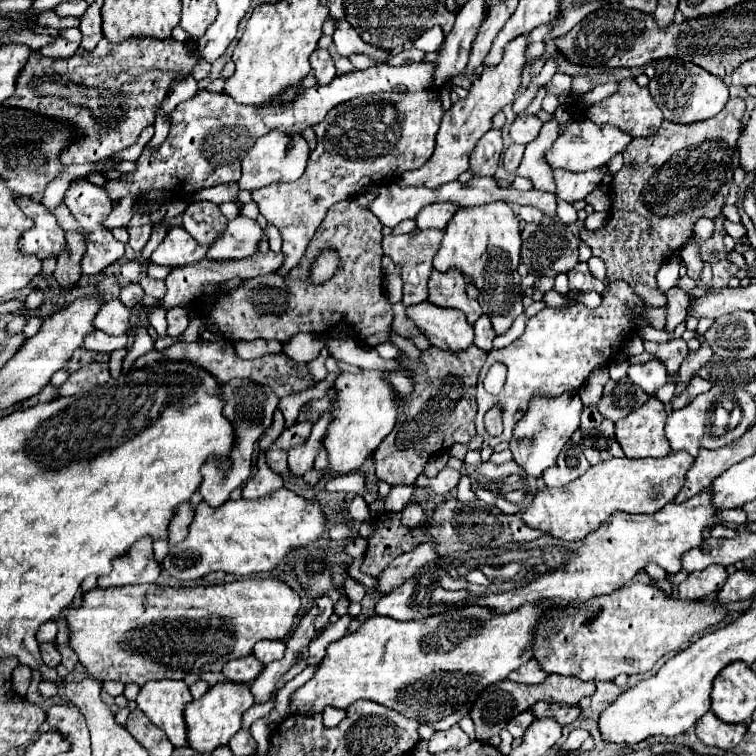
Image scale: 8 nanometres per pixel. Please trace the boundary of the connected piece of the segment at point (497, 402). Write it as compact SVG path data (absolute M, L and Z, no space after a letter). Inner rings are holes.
M607 282L605 286L607 286L607 292L603 296L601 306L597 306L597 308L587 308L583 304L571 304L571 306L563 306L563 308L547 306L539 314L529 318L525 334L519 336L511 346L501 348L501 350L491 350L487 354L487 362L481 368L479 382L477 382L479 412L475 418L475 426L477 426L477 434L483 436L483 440L489 446L497 446L499 442L511 440L513 428L527 412L531 398L535 398L535 396L557 398L565 392L577 392L579 386L591 374L591 370L609 364L611 358L619 352L623 336L631 330L631 324L633 324L631 308L633 306L643 306L651 320L651 326L657 330L663 330L665 308L645 306L643 300L637 298L633 294L633 290L623 282ZM613 310L625 310L625 312L613 312ZM495 362L501 362L507 366L507 380L505 380L503 390L497 396L487 394L483 388L483 378ZM493 406L501 408L501 412L503 412L503 434L497 438L489 436L483 426L483 416Z

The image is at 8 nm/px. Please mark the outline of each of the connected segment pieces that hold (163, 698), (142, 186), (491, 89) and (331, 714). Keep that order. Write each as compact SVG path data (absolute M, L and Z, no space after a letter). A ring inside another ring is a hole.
M161 680L147 682L141 686L137 696L137 706L147 714L147 718L157 724L169 738L173 746L187 746L187 728L183 726L183 708L189 704L191 692L185 682Z
M409 64L409 66L373 66L363 72L349 72L335 76L331 84L317 84L311 88L303 88L290 102L281 102L277 106L247 106L237 104L233 98L225 94L213 94L207 90L199 90L191 100L185 100L175 106L171 112L171 132L167 140L157 148L145 148L137 168L133 172L123 174L119 180L107 180L103 190L109 200L117 204L125 196L143 196L151 190L167 190L175 198L189 198L203 188L211 188L217 184L237 182L241 176L241 160L251 150L257 138L271 130L297 132L301 134L305 128L319 124L325 114L349 100L363 98L377 92L419 92L431 86L431 70L433 64Z
M527 36L515 38L515 42L509 42L505 56L499 66L491 70L483 70L483 74L473 82L467 98L461 98L451 106L449 112L445 112L441 120L441 128L437 134L437 146L433 156L425 162L421 170L411 170L407 174L401 174L397 178L397 184L407 186L425 186L431 190L437 190L439 186L457 180L461 172L469 170L469 154L473 152L475 144L481 140L485 132L491 130L491 120L497 112L501 112L507 104L513 102L515 92L521 86L521 70L525 64L525 50L527 50Z
M329 706L329 708L323 712L323 724L325 724L327 728L333 728L333 726L337 726L345 716L347 716L345 710L335 710L335 708Z

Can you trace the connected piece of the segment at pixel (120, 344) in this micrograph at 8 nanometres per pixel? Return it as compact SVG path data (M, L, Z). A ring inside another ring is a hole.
M91 332L87 334L87 338L83 338L83 348L85 350L91 350L91 352L101 352L101 354L111 354L113 350L119 350L119 348L125 348L127 344L127 336L115 336L111 338L109 334L103 334L103 332Z

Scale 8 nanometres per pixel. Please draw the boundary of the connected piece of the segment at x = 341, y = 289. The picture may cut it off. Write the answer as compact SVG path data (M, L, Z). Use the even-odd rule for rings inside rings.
M357 200L337 202L327 210L327 216L317 228L301 264L291 270L287 278L269 274L245 280L237 290L217 298L215 306L211 306L209 300L205 312L213 322L217 322L217 328L229 342L265 338L285 344L299 332L323 334L337 324L353 326L357 340L369 348L389 342L393 312L383 294L381 230L383 224L373 214L367 214ZM327 248L339 250L339 272L323 284L313 284L309 280L309 268Z

